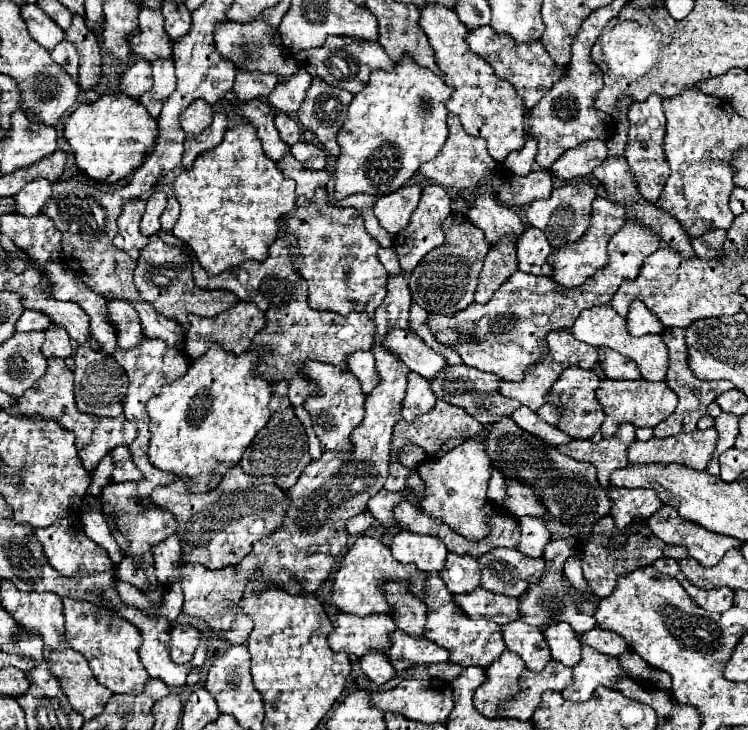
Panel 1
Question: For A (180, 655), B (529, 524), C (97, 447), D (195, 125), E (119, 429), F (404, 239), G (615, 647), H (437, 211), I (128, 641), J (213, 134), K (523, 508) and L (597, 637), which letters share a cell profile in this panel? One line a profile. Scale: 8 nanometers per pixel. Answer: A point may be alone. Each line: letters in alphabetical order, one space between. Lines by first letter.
A
B
C E
D
F H
G L
I
J
K

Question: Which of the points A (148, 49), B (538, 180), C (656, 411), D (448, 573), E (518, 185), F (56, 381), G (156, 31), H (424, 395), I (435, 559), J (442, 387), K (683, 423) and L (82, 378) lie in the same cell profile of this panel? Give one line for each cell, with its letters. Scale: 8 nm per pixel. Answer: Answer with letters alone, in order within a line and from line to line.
A G
B E
C
D
F
H
I
J
K
L

